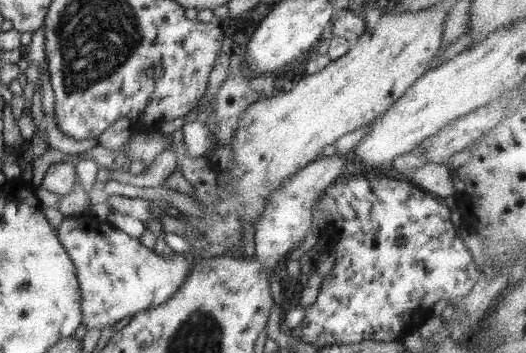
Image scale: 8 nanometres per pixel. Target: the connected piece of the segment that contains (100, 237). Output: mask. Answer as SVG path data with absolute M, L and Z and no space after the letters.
M66 211L64 219L60 223L57 228L57 236L60 238L64 249L68 252L68 257L72 260L74 267L76 268L76 277L79 283L80 294L82 294L82 299L80 299L80 312L82 312L82 325L86 327L86 330L102 330L108 326L112 326L117 324L120 320L123 320L125 317L134 316L142 311L150 310L151 308L159 307L162 303L165 303L178 291L178 286L187 278L187 275L190 273L192 262L194 261L194 257L187 255L185 253L175 253L172 258L164 258L154 252L152 249L148 249L144 247L144 244L140 243L138 238L132 238L128 236L124 230L120 228L114 229L114 241L112 241L112 253L110 253L110 239L108 239L108 235L104 233L104 231L100 231L100 229L90 229L88 225L86 225L86 221L84 219L72 219L69 212Z

